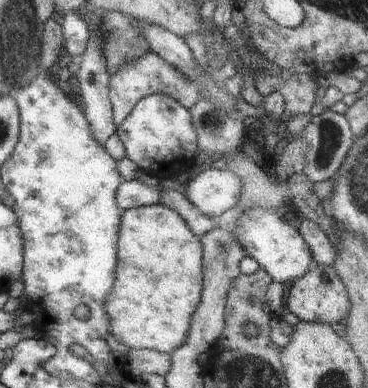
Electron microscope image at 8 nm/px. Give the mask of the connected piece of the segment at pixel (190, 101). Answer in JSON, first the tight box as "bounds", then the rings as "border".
{"bounds":[109,52,201,126],"border":[[[147,52],[141,58],[133,62],[125,62],[119,66],[119,70],[110,76],[109,97],[112,105],[114,124],[119,126],[127,116],[133,111],[134,105],[154,93],[162,93],[171,96],[178,104],[186,110],[191,110],[201,99],[199,84],[187,76],[183,76],[175,66],[167,64],[163,58],[159,58],[155,52]]]}

